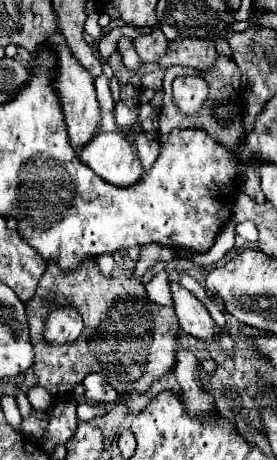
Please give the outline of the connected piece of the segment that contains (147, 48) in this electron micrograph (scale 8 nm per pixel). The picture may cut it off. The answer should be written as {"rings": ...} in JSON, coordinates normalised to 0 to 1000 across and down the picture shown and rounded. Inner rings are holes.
{"rings":[[[560,63],[545,76],[509,76],[480,93],[487,93],[487,111],[509,124],[509,133],[531,137],[531,133],[567,133],[574,124],[588,124],[610,89],[574,63]]]}

